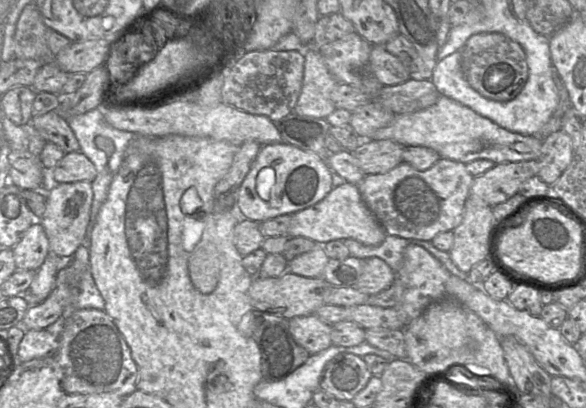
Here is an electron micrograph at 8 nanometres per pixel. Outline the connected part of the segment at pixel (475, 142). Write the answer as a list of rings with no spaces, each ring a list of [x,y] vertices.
[[[441,95],[438,101],[423,110],[395,115],[394,120],[386,127],[375,131],[371,139],[392,140],[403,146],[424,146],[435,150],[441,158],[468,163],[477,159],[488,159],[495,164],[539,159],[542,154],[542,139],[535,135],[523,135],[504,129],[490,119],[478,114],[471,108]]]

